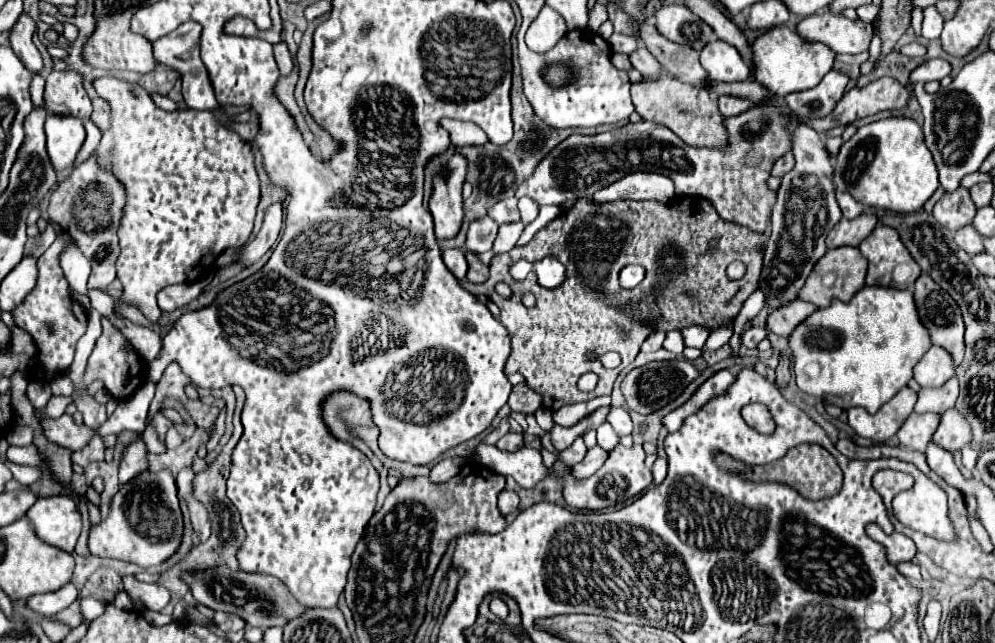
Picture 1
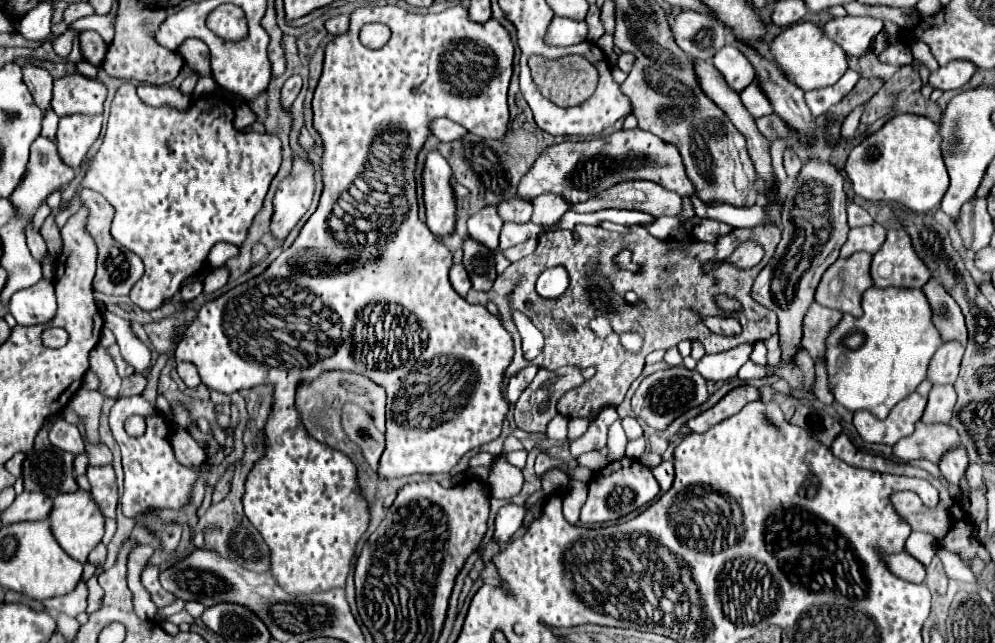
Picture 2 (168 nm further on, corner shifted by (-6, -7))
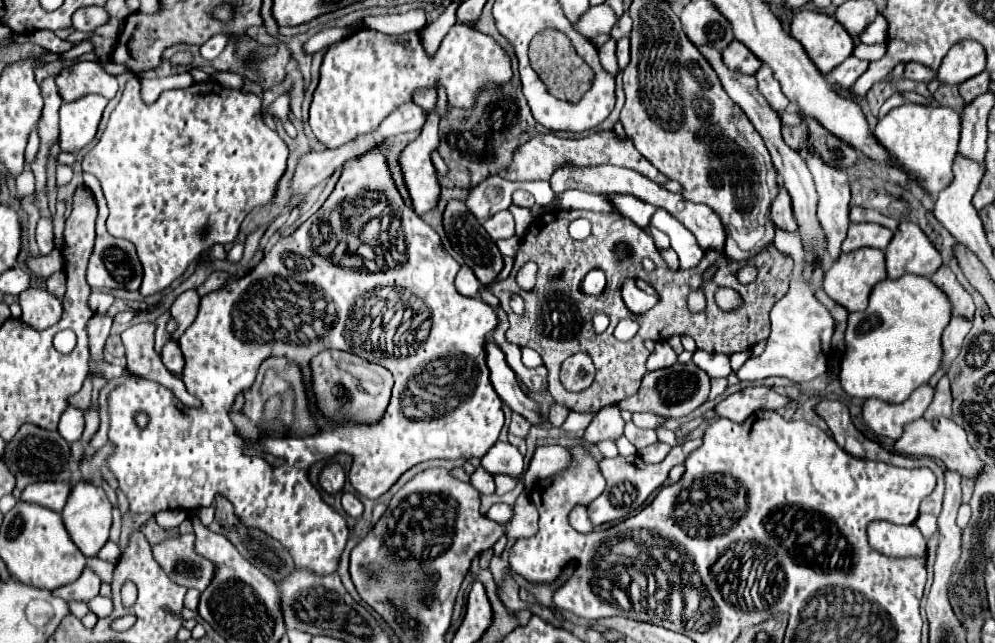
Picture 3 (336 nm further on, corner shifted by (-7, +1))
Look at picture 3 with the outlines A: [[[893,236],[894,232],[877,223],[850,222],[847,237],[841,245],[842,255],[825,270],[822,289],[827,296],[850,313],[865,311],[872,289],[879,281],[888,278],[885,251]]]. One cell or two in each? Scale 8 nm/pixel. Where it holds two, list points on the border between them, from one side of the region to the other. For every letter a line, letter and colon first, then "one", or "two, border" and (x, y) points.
A: two, border (884, 251), (880, 248), (863, 246), (850, 252), (842, 253)

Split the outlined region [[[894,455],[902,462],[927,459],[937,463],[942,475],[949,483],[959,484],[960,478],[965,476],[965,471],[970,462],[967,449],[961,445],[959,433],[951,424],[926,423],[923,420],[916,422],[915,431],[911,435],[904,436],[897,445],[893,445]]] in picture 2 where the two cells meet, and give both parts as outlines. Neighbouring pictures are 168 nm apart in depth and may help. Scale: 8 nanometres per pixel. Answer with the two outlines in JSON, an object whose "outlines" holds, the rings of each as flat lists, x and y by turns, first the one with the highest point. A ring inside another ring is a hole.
{"outlines":[[[916,422,915,431,904,436,894,447,894,455,902,462,927,459,938,463,944,453,961,444,957,429,947,423]],[[955,445,955,448,944,453,940,461,937,463,942,475,949,483,959,484,960,478,965,476,965,471,970,460,967,449,964,445]]]}

